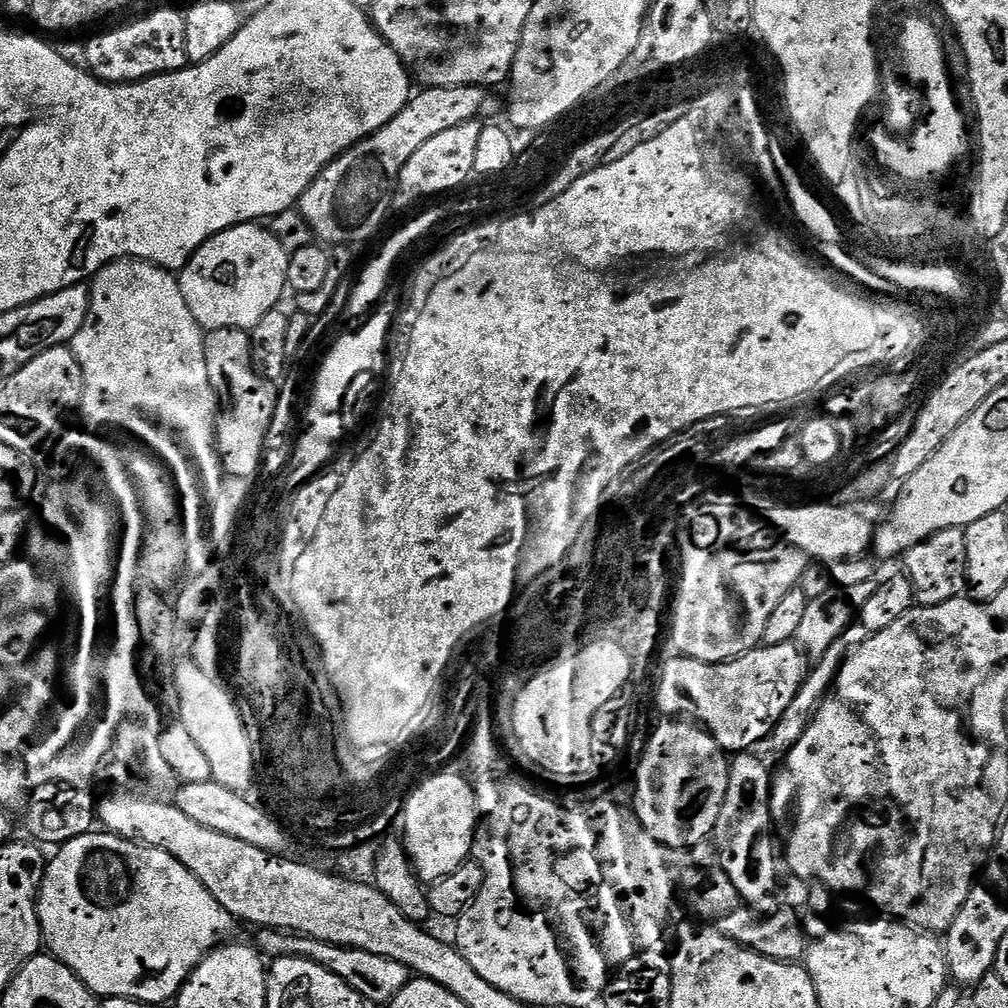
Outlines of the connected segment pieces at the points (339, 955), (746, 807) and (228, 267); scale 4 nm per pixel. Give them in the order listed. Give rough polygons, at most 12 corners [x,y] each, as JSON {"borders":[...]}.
{"borders":[[[263,929],[265,957],[297,956],[388,1005],[410,979],[402,962]],[[728,765],[714,856],[757,913],[777,907],[772,777]],[[239,224],[179,269],[208,332],[251,330],[281,303],[290,253]]]}

